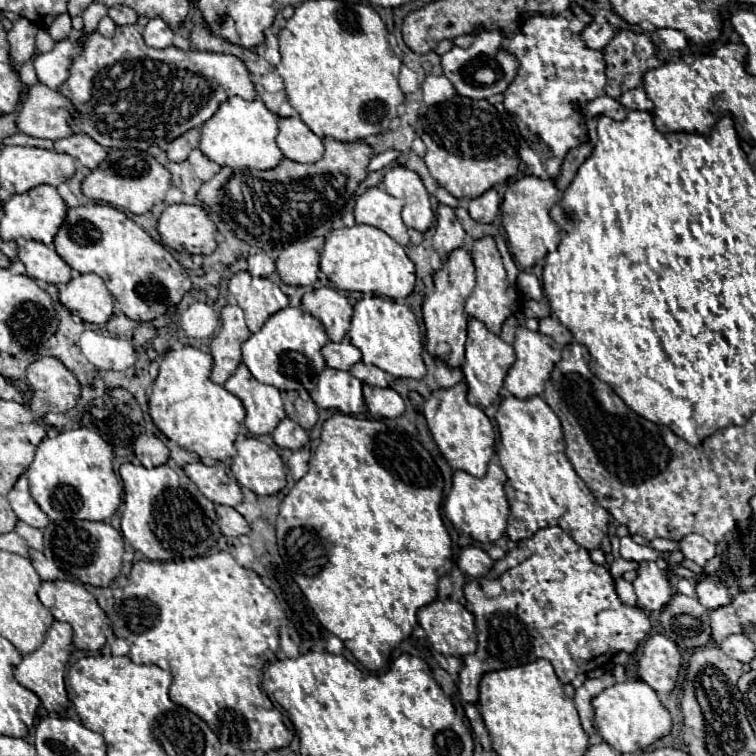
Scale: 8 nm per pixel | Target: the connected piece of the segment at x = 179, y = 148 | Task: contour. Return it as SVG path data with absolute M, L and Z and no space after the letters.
M193 128L193 130L187 130L185 134L181 134L179 138L171 140L169 146L167 146L167 156L169 156L169 160L173 160L173 162L183 162L183 160L187 160L189 152L199 146L199 138L201 138L201 136L199 136L199 130Z

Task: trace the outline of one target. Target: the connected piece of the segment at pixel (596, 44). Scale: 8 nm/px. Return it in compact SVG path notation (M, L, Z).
M597 20L597 22L591 22L587 28L583 28L581 38L593 50L603 50L615 34L617 34L617 30L607 20Z

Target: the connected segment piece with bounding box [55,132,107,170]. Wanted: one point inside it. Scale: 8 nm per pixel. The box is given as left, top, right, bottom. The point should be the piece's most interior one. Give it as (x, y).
(80, 146)

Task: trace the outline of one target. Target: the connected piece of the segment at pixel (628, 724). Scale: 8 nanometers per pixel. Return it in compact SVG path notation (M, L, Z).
M625 680L607 688L601 696L593 698L595 724L599 736L615 750L631 754L635 750L645 750L659 738L665 738L671 732L671 714L661 704L657 692L643 680Z

